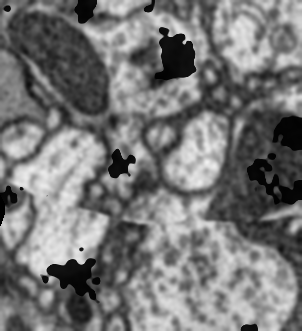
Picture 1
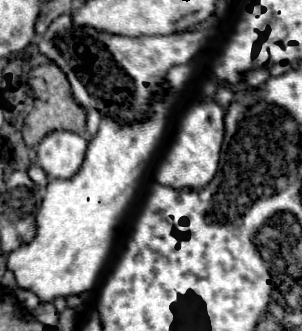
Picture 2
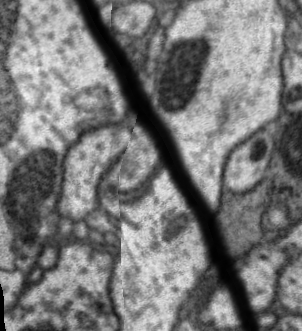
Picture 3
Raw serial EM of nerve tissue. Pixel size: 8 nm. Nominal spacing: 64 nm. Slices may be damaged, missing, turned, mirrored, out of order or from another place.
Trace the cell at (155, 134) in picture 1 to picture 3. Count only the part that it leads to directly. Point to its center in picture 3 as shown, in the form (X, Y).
(129, 160)

